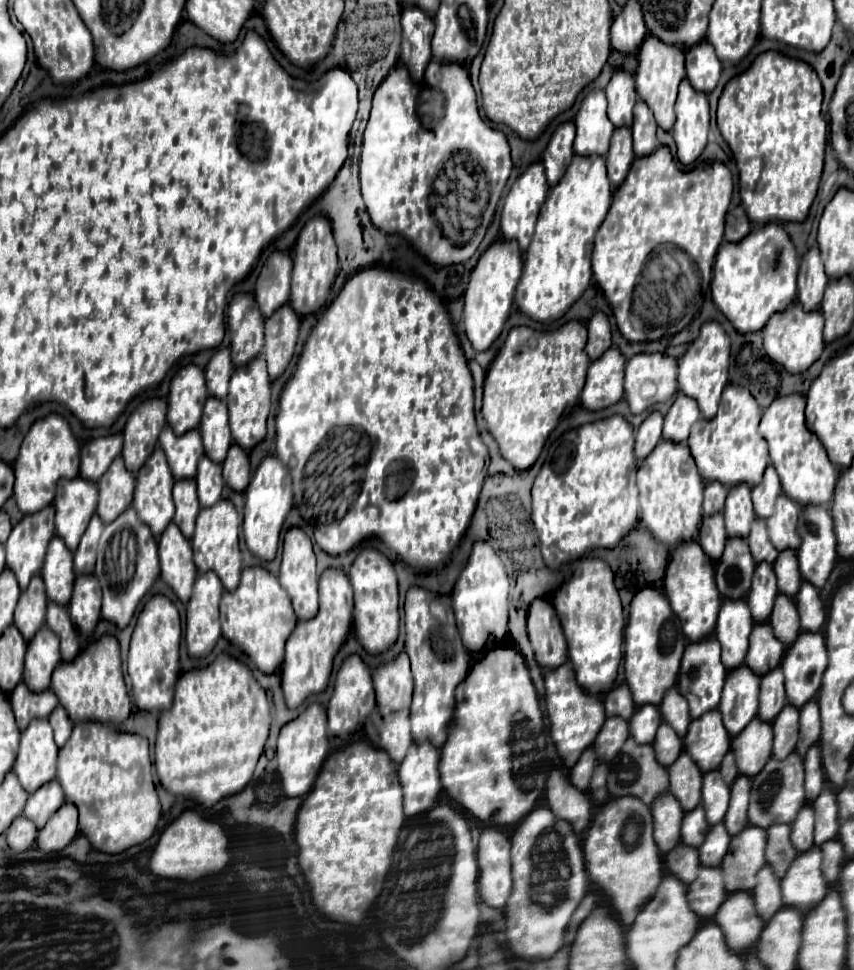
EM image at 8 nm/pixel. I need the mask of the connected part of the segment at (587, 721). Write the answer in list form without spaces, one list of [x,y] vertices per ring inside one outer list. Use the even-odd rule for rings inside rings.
[[[565,663],[557,671],[549,671],[545,675],[545,703],[547,703],[547,715],[551,721],[551,739],[555,741],[557,753],[563,759],[567,769],[573,769],[573,763],[581,757],[581,751],[585,747],[593,745],[593,739],[597,737],[597,731],[605,723],[605,709],[603,701],[599,697],[589,697],[577,683],[571,663]],[[565,675],[565,677],[561,677]],[[567,679],[569,683],[563,683]]]

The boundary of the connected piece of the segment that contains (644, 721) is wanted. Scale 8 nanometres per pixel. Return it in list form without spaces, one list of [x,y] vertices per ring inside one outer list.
[[[645,705],[635,711],[635,715],[629,721],[631,737],[637,739],[637,743],[653,743],[657,735],[657,727],[661,725],[661,713],[653,705]]]

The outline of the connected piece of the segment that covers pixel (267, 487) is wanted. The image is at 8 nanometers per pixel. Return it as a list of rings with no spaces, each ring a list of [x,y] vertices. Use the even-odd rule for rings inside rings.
[[[267,457],[255,471],[247,491],[245,491],[245,521],[243,521],[243,537],[253,555],[265,561],[273,561],[279,547],[279,535],[293,507],[293,489],[291,489],[291,475],[289,469],[277,459]]]

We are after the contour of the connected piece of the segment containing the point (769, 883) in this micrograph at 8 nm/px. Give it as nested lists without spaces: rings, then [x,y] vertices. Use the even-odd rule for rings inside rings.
[[[763,867],[757,875],[757,887],[753,891],[755,907],[759,917],[767,923],[781,907],[781,889],[779,889],[779,879],[773,875],[771,867]]]

